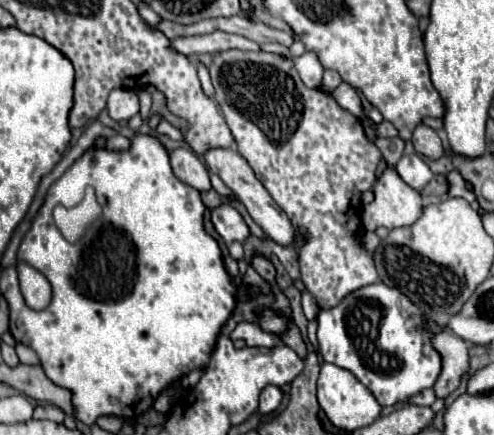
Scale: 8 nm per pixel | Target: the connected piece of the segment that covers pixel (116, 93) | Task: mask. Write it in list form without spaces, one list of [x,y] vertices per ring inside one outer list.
[[[113,89],[107,99],[107,111],[113,121],[127,121],[139,113],[139,95],[133,89]]]

